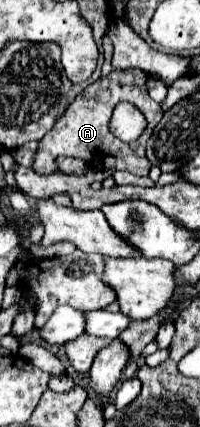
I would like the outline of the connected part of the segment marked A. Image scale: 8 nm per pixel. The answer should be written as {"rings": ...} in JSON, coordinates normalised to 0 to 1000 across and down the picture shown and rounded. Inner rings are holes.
{"rings":[[[650,162],[650,166],[560,166],[540,180],[490,185],[480,194],[460,194],[450,204],[430,204],[340,251],[340,260],[320,260],[320,269],[290,279],[290,288],[240,307],[240,316],[220,316],[220,326],[200,330],[190,358],[180,358],[180,377],[170,377],[170,400],[200,410],[250,410],[270,400],[270,372],[290,363],[330,363],[330,368],[390,368],[420,372],[440,386],[480,391],[480,396],[520,396],[520,391],[570,391],[570,396],[610,396],[610,400],[650,400],[670,410],[740,410],[760,382],[730,372],[730,330],[760,316],[760,302],[780,297],[780,288],[810,279],[810,255],[780,237],[750,232],[740,213],[730,213],[730,176],[700,162]],[[600,237],[650,237],[670,241],[730,274],[740,297],[720,307],[720,316],[670,330],[670,335],[620,335],[590,321],[560,316],[550,307],[550,274],[570,251]]]}

